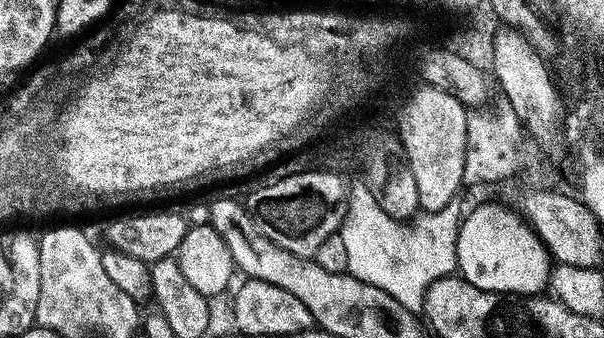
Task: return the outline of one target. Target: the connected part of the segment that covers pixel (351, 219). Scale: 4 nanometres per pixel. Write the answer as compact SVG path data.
M363 186L349 193L346 201L346 217L342 220L340 234L344 238L344 247L348 250L348 272L349 275L355 276L360 282L368 282L372 286L376 286L380 290L384 290L384 294L392 294L392 298L396 298L396 302L400 302L400 306L404 306L408 311L417 313L424 302L424 294L428 290L428 286L432 286L432 282L436 282L440 278L451 275L458 267L458 226L463 223L463 209L458 209L457 203L444 206L444 210L436 210L435 212L422 212L414 216L409 222L394 220L384 212L379 204L379 197L375 195L369 187Z

